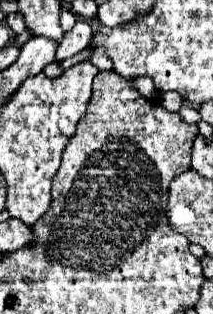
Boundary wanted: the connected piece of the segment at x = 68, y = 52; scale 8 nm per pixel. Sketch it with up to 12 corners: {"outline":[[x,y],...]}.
{"outline":[[76,20],[60,40],[56,60],[82,52],[90,44],[90,24]]}

